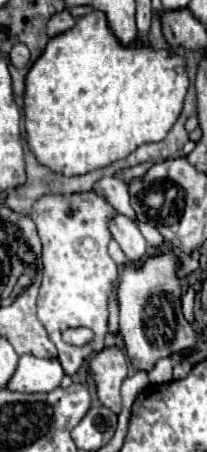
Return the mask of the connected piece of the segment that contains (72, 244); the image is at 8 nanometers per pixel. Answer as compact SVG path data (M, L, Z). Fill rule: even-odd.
M80 193L80 195L70 195L64 201L64 195L46 195L36 201L32 209L32 221L36 223L38 235L42 239L42 261L44 261L44 279L38 295L38 319L46 327L50 341L58 349L58 361L62 363L62 369L66 375L74 375L80 365L86 363L86 359L100 351L104 347L104 333L108 329L108 293L118 281L118 267L108 255L108 243L110 243L110 231L106 227L106 221L114 215L116 211L96 193ZM70 325L96 325L88 327L94 331L94 339L86 343L84 347L68 345L62 341L62 331L70 329Z

